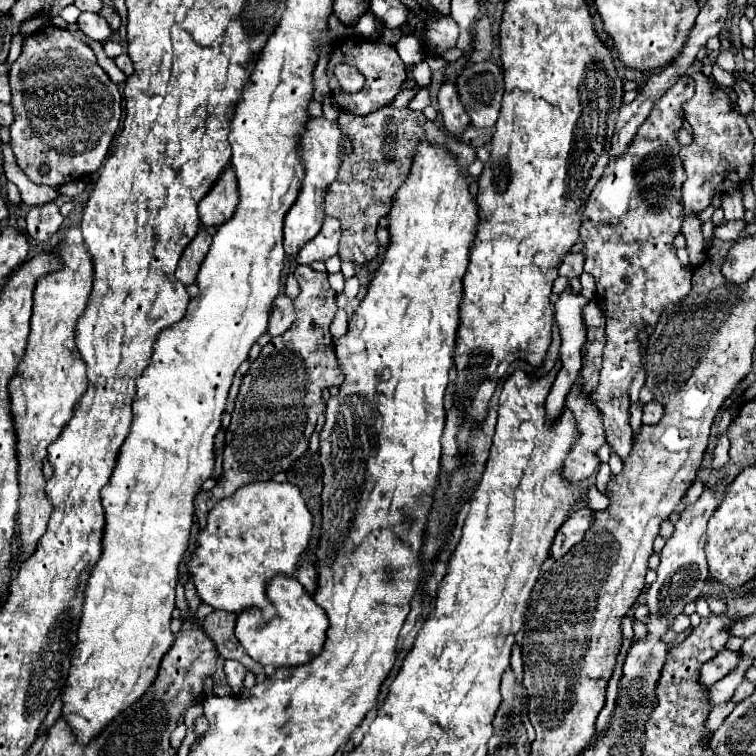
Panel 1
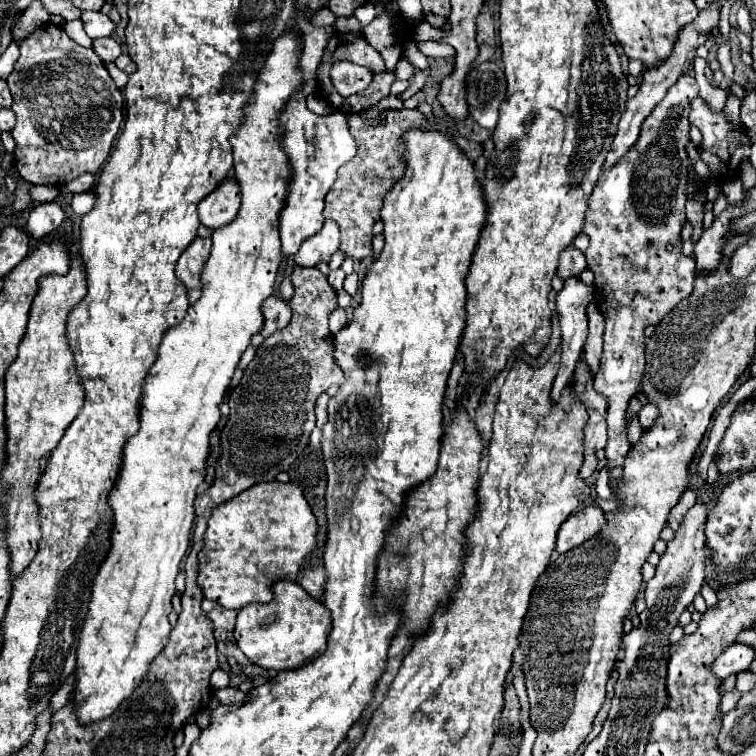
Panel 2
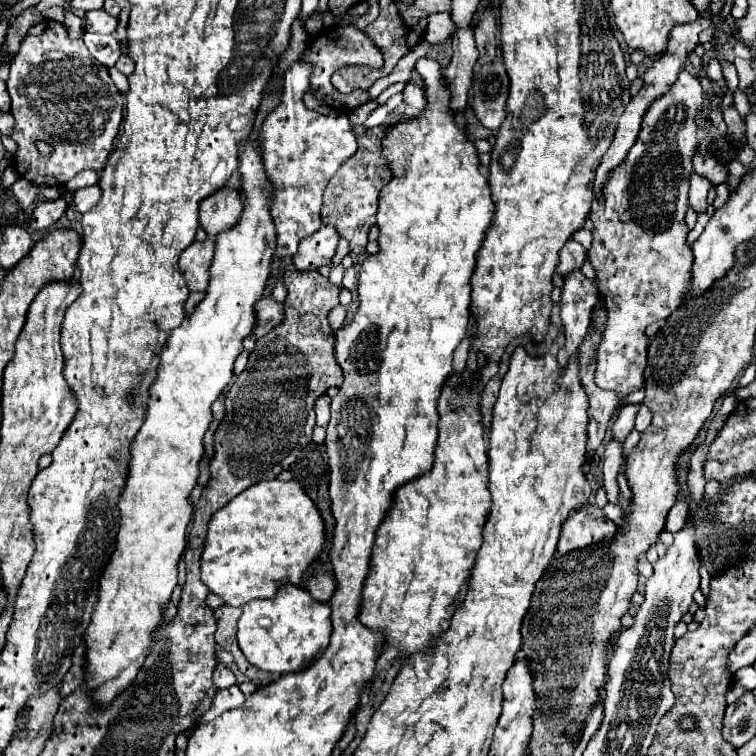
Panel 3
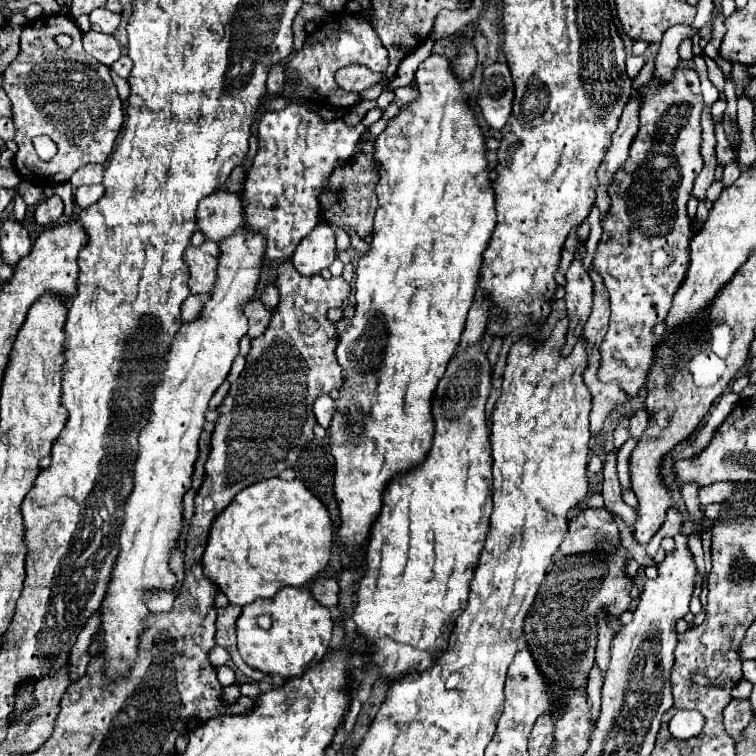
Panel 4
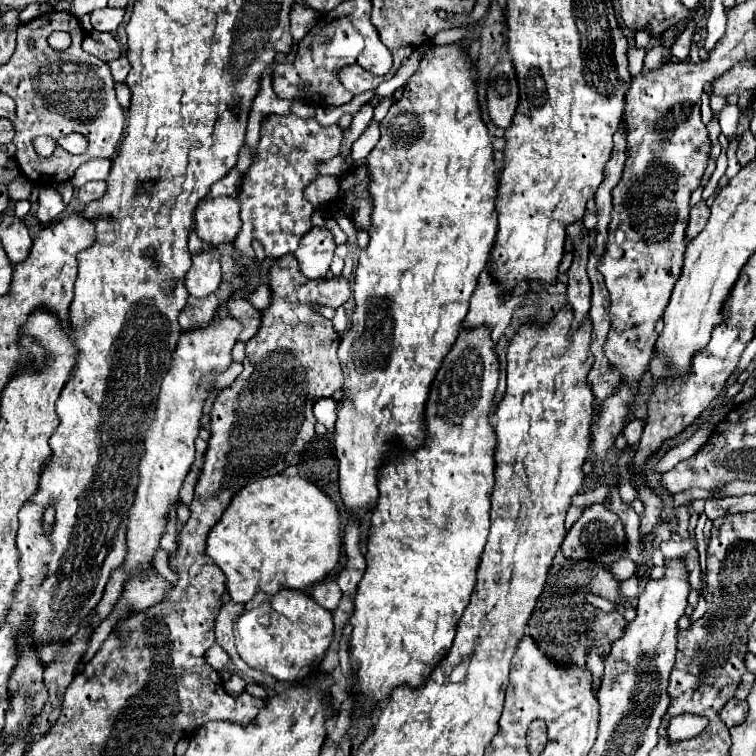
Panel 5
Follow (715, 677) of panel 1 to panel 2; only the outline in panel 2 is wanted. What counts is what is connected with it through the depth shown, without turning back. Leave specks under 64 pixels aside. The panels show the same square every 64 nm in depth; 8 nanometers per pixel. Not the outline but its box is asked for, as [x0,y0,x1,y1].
[710,644,754,680]

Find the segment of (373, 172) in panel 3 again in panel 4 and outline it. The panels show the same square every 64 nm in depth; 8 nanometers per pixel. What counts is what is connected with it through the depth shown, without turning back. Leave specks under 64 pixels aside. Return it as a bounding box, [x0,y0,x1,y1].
[320,142,380,238]

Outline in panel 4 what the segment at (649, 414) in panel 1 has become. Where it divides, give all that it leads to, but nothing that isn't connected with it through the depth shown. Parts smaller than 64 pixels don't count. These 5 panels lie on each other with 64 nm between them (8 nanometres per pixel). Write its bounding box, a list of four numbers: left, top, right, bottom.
[630,408,648,438]

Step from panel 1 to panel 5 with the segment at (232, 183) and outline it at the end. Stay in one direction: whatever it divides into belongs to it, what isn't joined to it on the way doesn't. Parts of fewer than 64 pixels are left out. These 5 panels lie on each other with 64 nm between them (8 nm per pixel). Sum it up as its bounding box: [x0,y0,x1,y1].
[194,196,242,246]

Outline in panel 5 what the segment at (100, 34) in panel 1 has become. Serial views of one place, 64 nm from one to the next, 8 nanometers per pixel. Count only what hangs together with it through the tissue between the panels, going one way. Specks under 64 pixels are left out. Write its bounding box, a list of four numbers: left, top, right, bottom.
[90,8,124,34]

